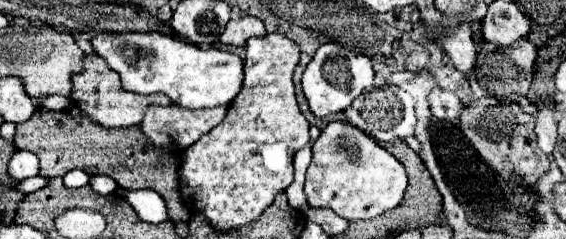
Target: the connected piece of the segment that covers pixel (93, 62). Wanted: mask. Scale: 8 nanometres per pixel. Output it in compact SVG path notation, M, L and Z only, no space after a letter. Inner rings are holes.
M85 54L83 60L83 70L79 74L71 76L73 90L71 90L71 100L75 106L81 108L83 114L87 114L93 122L105 126L105 128L129 128L141 122L147 106L159 104L159 106L169 106L169 98L165 94L153 94L153 96L143 96L129 92L121 86L121 78L117 76L115 70L107 66L107 62L99 54Z

